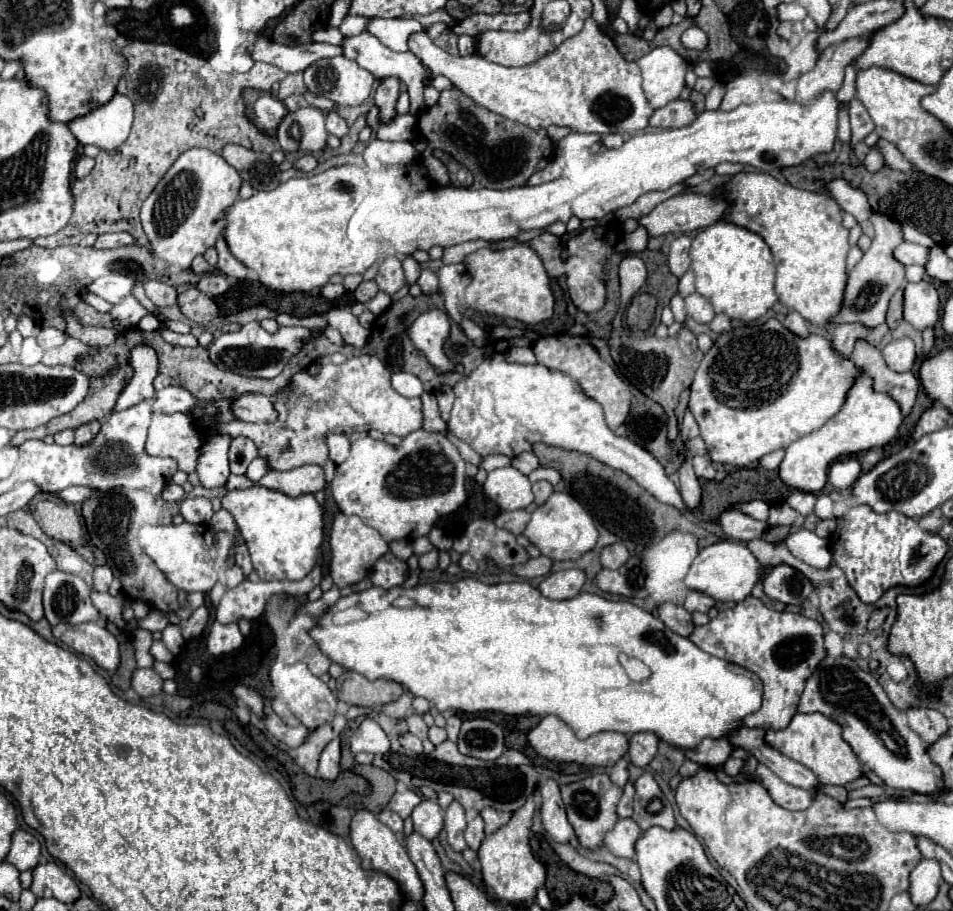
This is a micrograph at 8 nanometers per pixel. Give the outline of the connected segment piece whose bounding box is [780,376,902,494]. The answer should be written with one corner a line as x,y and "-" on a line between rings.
858,376
850,386
842,410
832,416
822,428
816,432
798,438
786,448
784,460
780,464
780,478
784,484
802,490
802,492
820,492
828,480
830,464
840,456
850,456
858,452
866,452
870,448
878,448
888,444
902,424
902,412
898,404
888,396
872,390
872,378

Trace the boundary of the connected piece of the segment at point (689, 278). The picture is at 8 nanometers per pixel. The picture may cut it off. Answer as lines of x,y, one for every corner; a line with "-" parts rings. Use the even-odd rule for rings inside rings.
688,270
682,278
680,278
680,282
678,282
678,294
682,296
682,298
686,298
688,294
692,294
694,292
694,274
692,274
692,270

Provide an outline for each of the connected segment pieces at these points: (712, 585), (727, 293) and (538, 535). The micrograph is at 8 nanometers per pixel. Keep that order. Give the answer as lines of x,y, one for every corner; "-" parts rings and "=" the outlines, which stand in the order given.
720,540
700,550
696,560
692,562
684,584
690,590
700,590
710,594
720,602
740,602
752,594
752,588
760,580
760,562
756,556
742,544
734,540
=
718,220
698,232
690,248
692,270
696,274
696,292
706,296
716,314
726,314
742,322
762,318
776,302
774,260
768,244
754,232
732,222
=
554,492
546,504
538,506
532,512
532,520
524,528
524,536
550,560
578,560
582,554
592,550
598,542
596,521
582,508
578,500
574,500
566,492

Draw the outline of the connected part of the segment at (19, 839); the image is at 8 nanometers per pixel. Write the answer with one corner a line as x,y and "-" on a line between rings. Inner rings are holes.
16,830
12,834
12,846
6,856
6,862
10,862
22,872
32,870
38,864
38,858
40,858
40,842
36,840
36,836
24,830

